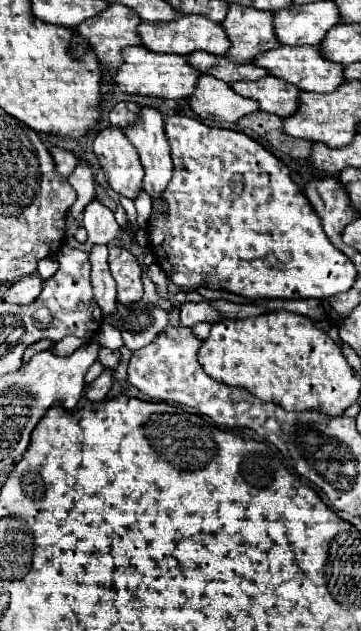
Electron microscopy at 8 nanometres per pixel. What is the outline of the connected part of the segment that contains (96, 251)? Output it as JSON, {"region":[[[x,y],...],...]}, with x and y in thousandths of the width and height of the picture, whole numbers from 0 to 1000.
{"region":[[[263,388],[252,398],[252,448],[263,464],[263,480],[280,487],[285,499],[324,496],[324,474],[319,474],[319,448],[302,433],[296,420],[296,388]]]}

